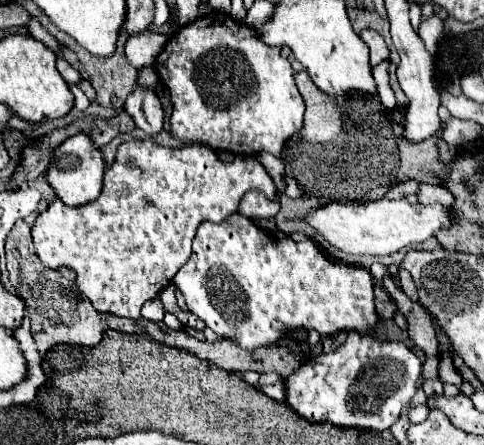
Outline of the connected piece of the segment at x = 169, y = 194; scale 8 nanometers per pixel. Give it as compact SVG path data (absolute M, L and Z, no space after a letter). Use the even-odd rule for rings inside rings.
M130 139L118 147L114 163L106 169L106 185L94 203L66 207L56 199L46 211L38 213L36 223L32 225L34 251L48 269L74 269L78 289L98 311L138 319L144 301L158 297L190 257L190 243L198 225L204 221L222 223L230 213L238 211L242 195L250 189L260 189L270 199L276 195L274 181L254 155L236 155L232 163L222 163L214 149L200 143L172 149L154 143L152 139ZM128 157L134 159L134 167L126 165Z

